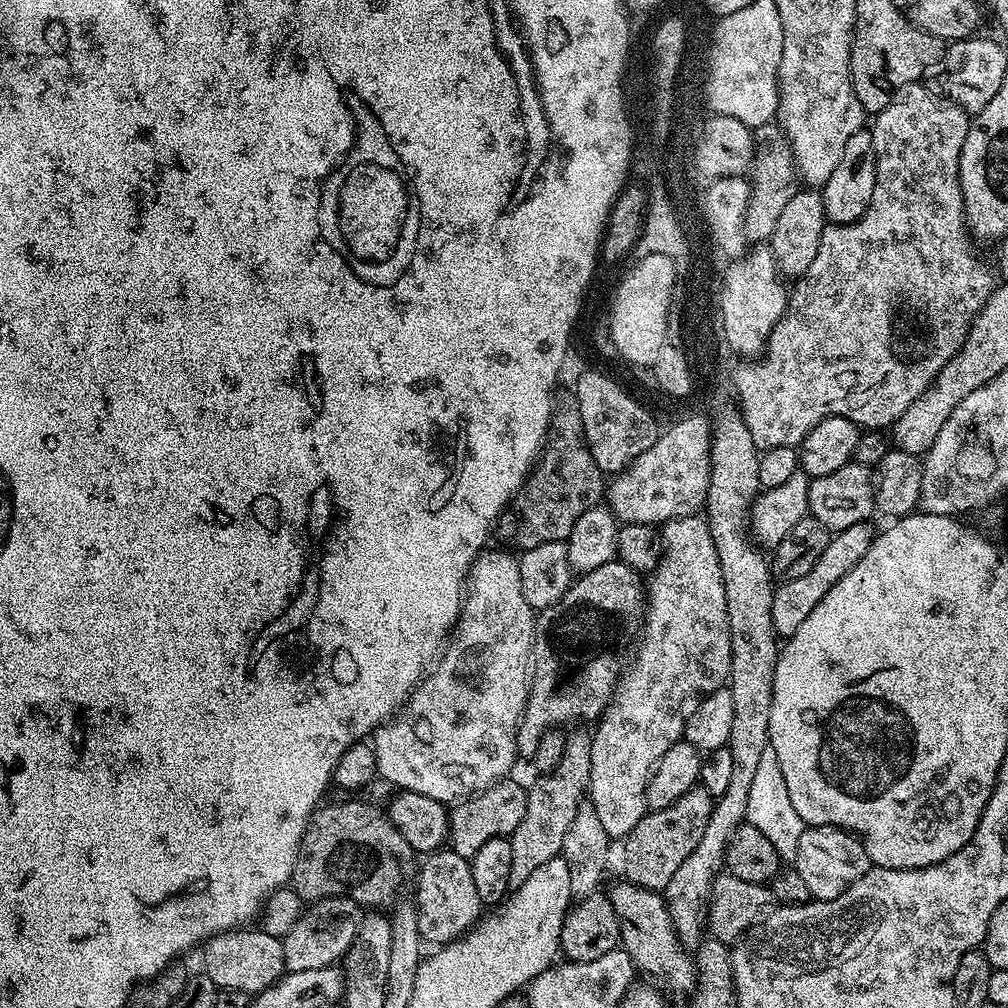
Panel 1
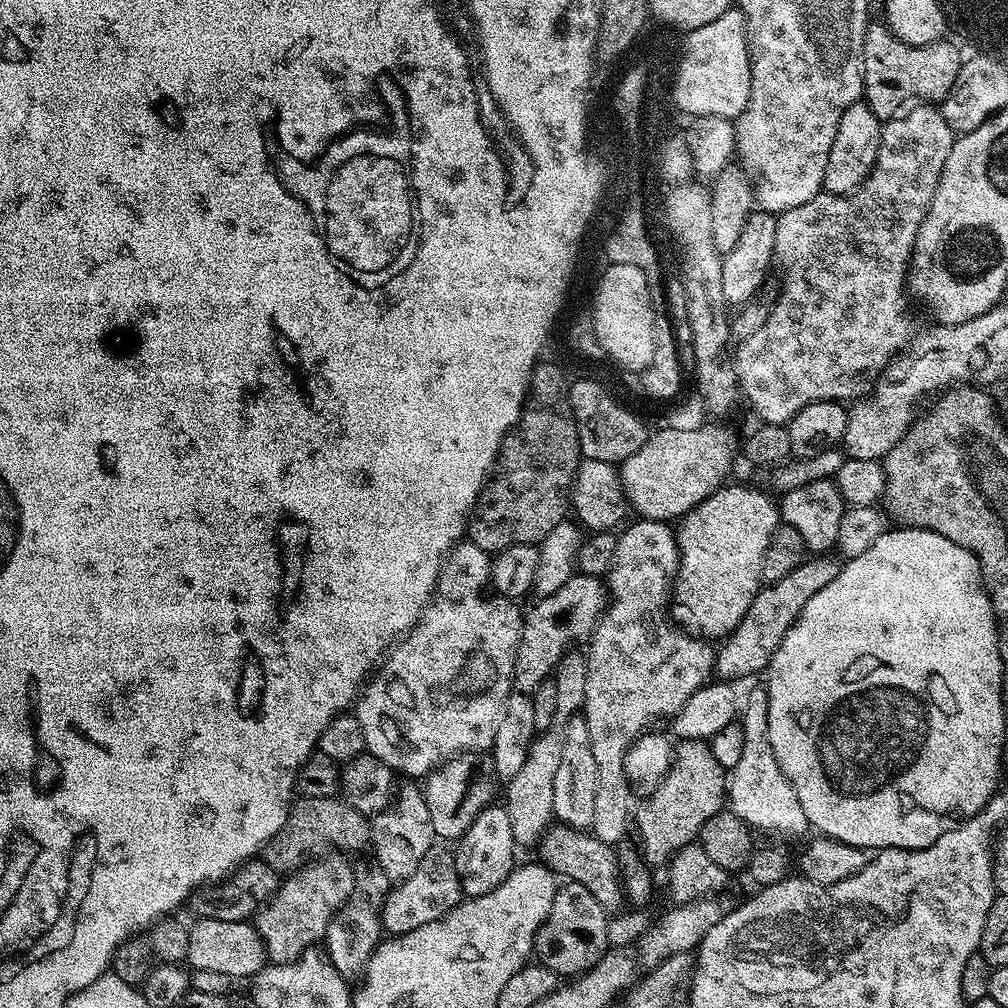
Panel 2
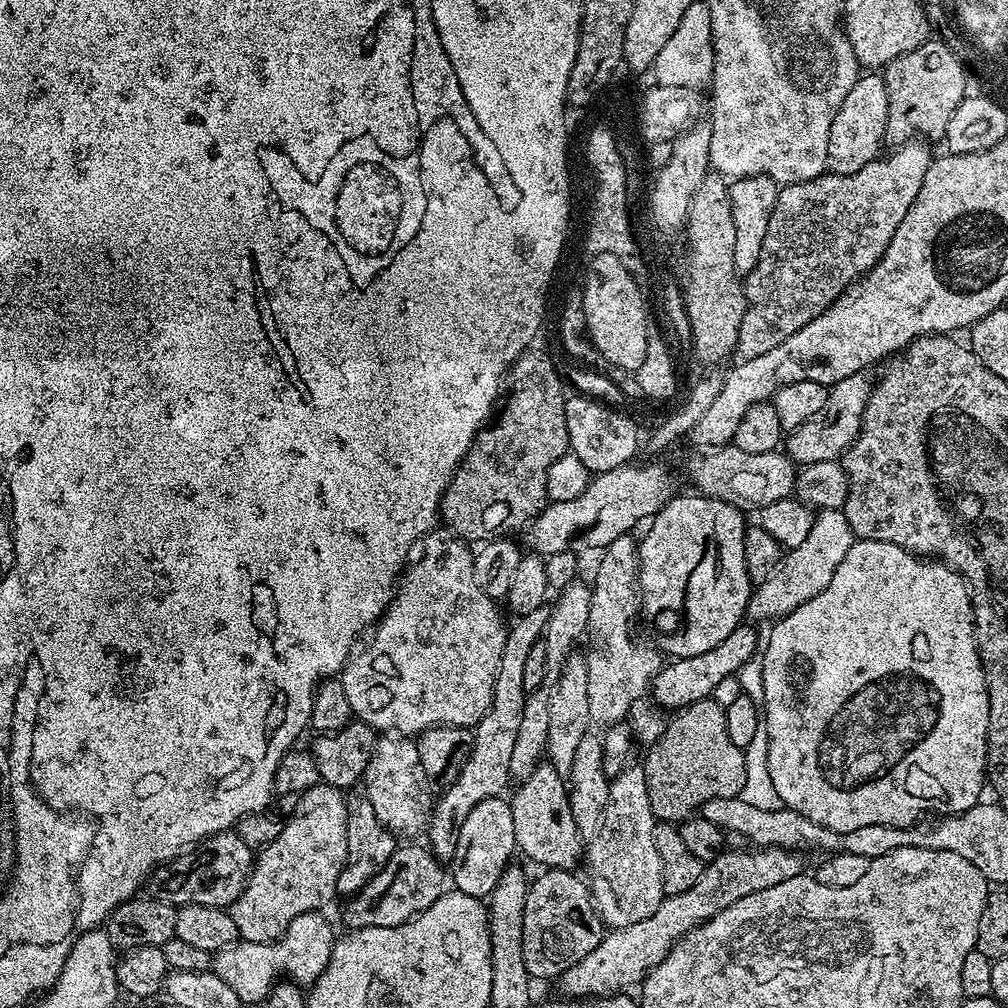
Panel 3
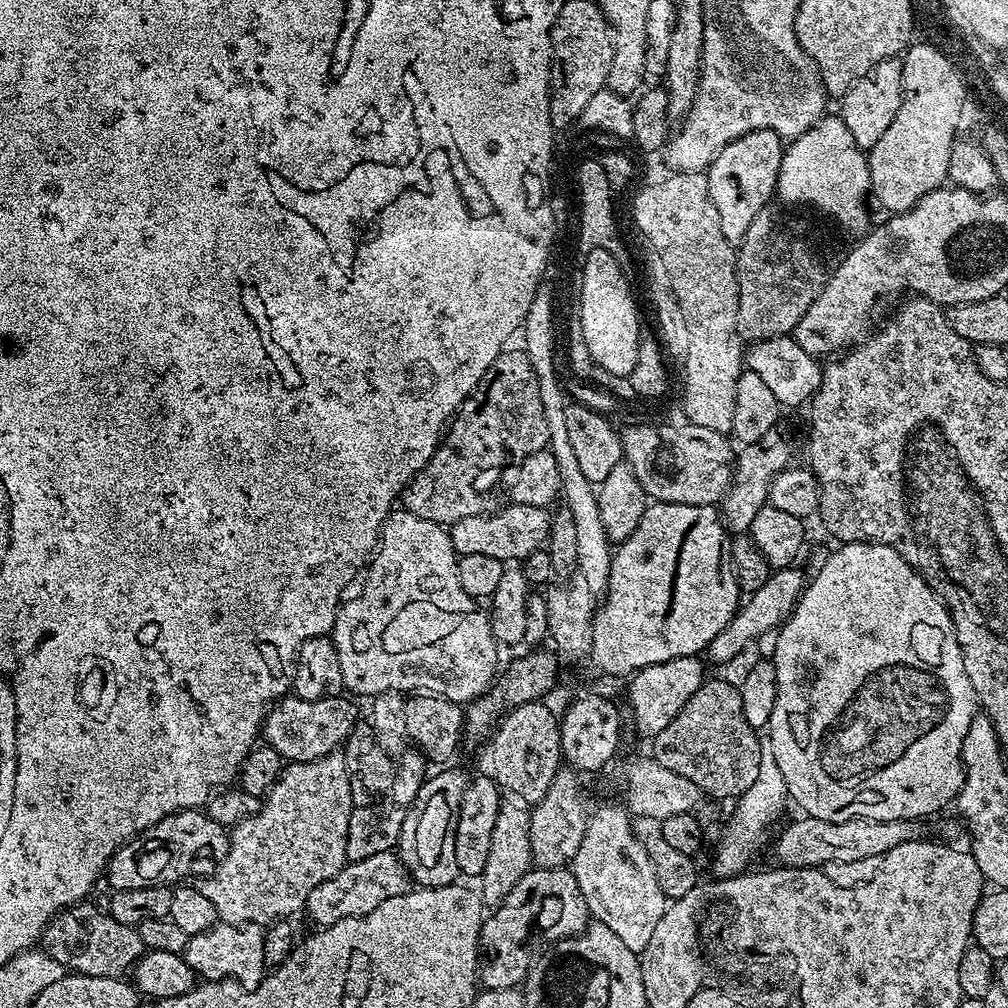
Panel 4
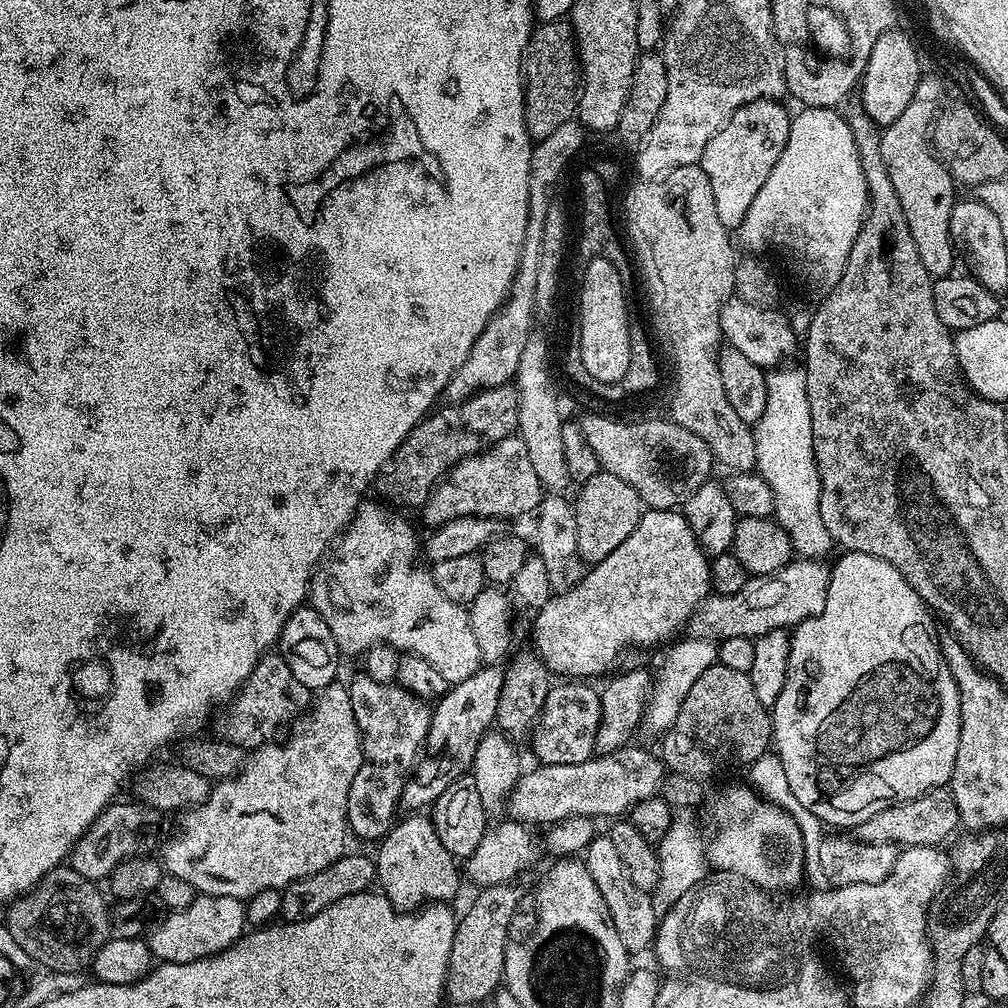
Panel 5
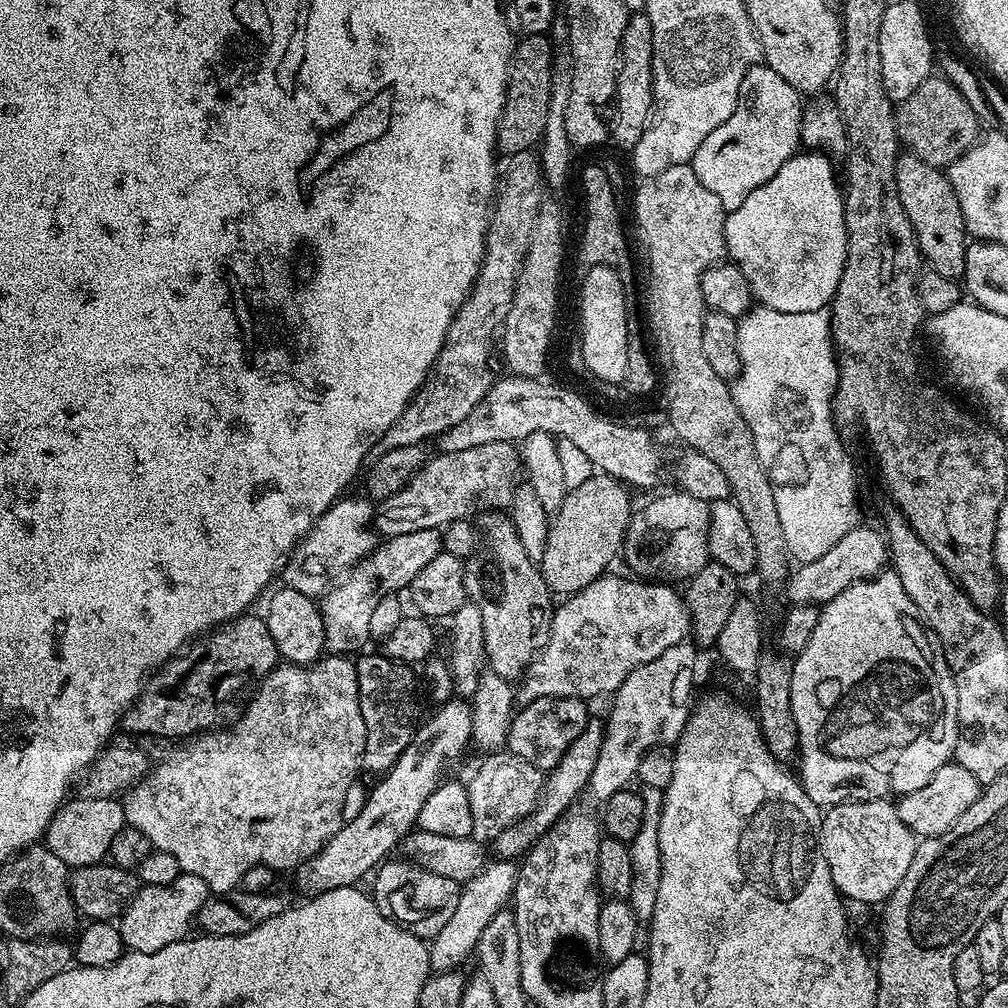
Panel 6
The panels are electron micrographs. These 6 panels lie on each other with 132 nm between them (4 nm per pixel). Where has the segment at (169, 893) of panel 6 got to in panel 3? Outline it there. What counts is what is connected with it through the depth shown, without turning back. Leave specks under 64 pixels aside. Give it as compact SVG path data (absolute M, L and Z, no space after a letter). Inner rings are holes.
M320 910L298 914L298 918L294 918L294 922L290 922L290 926L284 931L283 936L269 944L240 940L222 950L218 950L212 957L211 971L216 972L218 978L222 978L222 982L226 982L226 986L230 986L230 990L234 990L234 994L238 994L238 998L242 998L245 1006L252 1006L259 1000L260 1003L267 1001L270 990L278 982L279 976L276 975L279 972L284 975L281 977L287 978L293 984L310 986L326 970L326 966L330 962L332 948L336 945L338 939L337 933L332 933L332 924L323 916L324 914Z

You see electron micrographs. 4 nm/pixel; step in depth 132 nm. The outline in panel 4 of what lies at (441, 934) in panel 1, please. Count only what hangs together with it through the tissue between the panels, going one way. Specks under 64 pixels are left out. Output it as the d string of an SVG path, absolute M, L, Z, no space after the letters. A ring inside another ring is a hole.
M395 851L370 854L370 858L353 860L344 865L338 874L326 878L326 882L318 882L314 890L310 890L306 913L316 926L327 926L342 918L354 918L368 914L374 906L382 906L386 898L398 898L409 891L410 877Z

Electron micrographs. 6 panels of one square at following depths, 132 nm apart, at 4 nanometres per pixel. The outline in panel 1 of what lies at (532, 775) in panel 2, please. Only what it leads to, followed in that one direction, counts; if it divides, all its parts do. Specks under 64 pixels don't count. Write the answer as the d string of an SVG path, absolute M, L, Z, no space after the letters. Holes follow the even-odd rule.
M586 731L568 732L564 741L564 753L551 772L541 775L536 785L528 788L526 818L518 822L518 830L510 837L510 882L509 889L515 890L546 862L557 859L563 853L566 830L574 822L588 790L590 778L590 750L592 737Z

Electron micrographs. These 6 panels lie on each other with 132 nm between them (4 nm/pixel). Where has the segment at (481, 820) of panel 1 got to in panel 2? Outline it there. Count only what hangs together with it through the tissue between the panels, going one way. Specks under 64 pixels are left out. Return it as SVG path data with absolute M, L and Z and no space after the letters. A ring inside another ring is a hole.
M461 752L429 772L423 781L422 791L426 810L430 810L430 826L434 826L436 837L441 841L459 841L466 830L470 830L474 818L478 818L478 814L495 801L492 799L496 796L496 784L498 780L494 775L491 755L483 752Z

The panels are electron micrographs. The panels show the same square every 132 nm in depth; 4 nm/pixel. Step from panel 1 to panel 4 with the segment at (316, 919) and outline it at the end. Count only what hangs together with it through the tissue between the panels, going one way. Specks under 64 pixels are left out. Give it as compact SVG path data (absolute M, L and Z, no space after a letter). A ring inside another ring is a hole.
M333 751L310 762L291 762L283 765L280 776L263 797L258 811L241 820L231 829L228 852L216 866L211 876L199 881L198 887L210 902L214 902L216 915L226 924L259 924L267 926L273 920L292 918L296 911L308 903L310 890L318 882L326 882L344 865L349 863L346 854L346 838L350 826L350 778L346 774L343 755Z

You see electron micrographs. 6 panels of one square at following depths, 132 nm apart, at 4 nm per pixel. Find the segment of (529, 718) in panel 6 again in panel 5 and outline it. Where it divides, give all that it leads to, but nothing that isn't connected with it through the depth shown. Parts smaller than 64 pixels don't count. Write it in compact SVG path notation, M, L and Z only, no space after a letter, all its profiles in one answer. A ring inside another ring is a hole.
M556 682L546 694L546 702L530 733L532 752L540 764L570 766L586 762L597 755L596 739L602 722L600 693L588 682ZM560 683L560 684L556 684Z

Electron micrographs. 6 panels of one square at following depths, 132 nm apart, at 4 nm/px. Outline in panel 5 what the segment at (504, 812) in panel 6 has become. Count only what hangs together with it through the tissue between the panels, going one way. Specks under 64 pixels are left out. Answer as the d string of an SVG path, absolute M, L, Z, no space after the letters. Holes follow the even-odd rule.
M625 746L610 754L595 755L586 762L570 766L540 764L523 773L508 797L506 812L521 824L551 826L570 816L612 816L620 818L631 813L635 804L661 791L666 769L655 751Z

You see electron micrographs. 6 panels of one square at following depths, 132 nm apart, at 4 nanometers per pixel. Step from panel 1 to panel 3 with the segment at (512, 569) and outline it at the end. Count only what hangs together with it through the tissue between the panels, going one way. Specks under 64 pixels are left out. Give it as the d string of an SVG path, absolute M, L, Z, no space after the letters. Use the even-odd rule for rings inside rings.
M433 530L428 532L423 540L419 541L419 552L420 557L416 561L413 559L407 565L398 587L395 589L392 601L388 604L388 609L376 621L374 631L371 633L371 635L373 634L372 641L364 649L361 647L349 659L338 676L340 683L344 685L346 690L346 698L350 698L353 717L359 723L368 724L375 728L377 733L380 734L403 734L415 737L417 734L426 731L427 728L437 728L438 726L472 728L475 726L484 717L486 710L492 704L494 678L498 674L498 662L502 662L502 646L506 646L508 630L506 620L500 617L500 612L496 609L499 608L497 601L491 600L486 594L482 594L482 590L478 590L478 582L474 582L473 549L465 541L461 540L459 536L454 536L447 530Z

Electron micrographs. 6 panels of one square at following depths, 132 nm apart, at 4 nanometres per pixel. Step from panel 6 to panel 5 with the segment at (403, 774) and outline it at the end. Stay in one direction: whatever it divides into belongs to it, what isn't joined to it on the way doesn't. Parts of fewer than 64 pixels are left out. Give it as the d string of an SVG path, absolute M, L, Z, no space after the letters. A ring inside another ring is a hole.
M484 664L477 672L470 674L470 678L451 685L447 694L435 701L427 743L432 753L421 755L408 777L400 799L401 809L412 814L431 809L438 797L446 794L446 786L450 786L450 782L459 776L469 775L478 742L482 742L484 735L495 725L503 682L504 668L501 665Z

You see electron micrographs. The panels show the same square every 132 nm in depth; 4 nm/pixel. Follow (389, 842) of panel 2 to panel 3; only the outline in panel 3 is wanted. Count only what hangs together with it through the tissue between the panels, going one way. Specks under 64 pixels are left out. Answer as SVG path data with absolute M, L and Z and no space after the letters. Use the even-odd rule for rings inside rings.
M384 734L377 739L375 751L364 771L363 795L367 796L378 822L388 827L397 838L416 838L428 827L428 817L434 807L433 789L422 770L422 758L418 758L415 739L403 734Z

